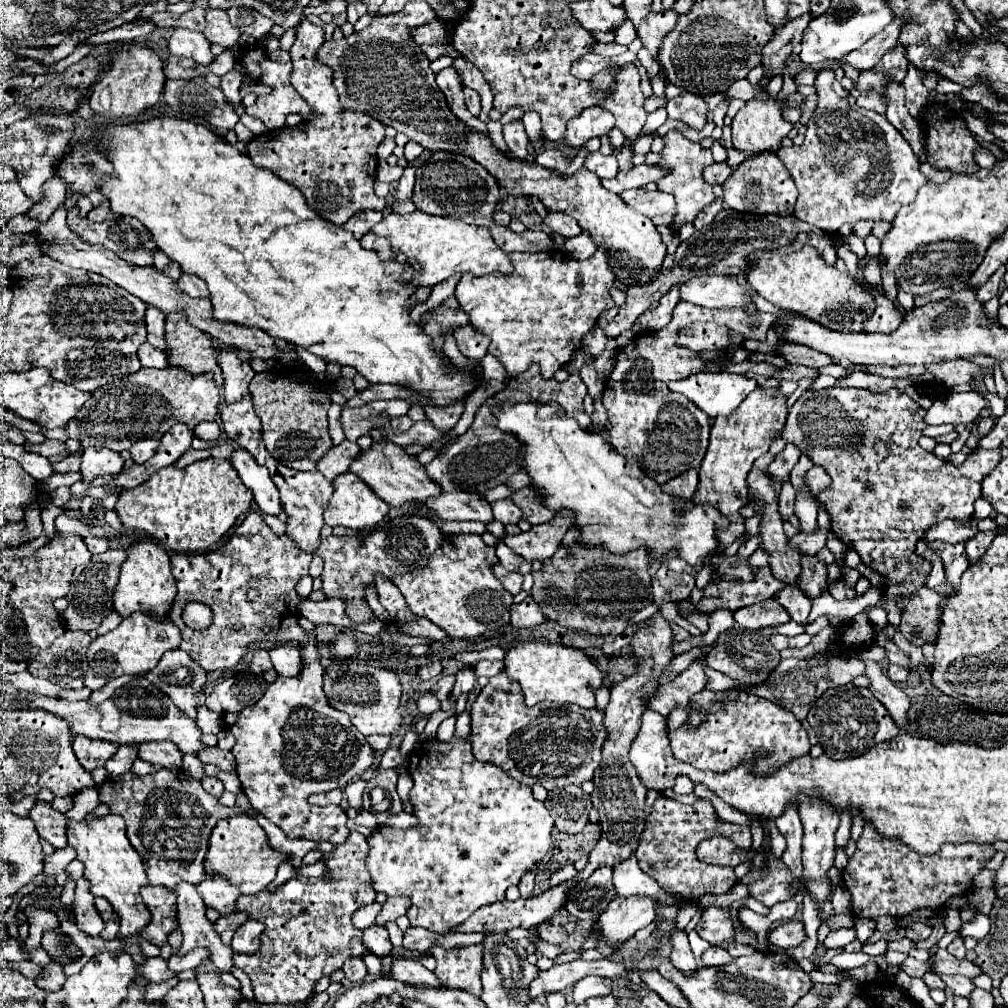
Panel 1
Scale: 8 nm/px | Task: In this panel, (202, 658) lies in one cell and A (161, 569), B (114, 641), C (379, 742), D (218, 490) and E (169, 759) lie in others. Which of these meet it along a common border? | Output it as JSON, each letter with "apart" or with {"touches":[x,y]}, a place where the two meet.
{"A":{"touches":[174,583]},"B":{"touches":[177,629]},"C":"apart","D":{"touches":[195,552]},"E":"apart"}

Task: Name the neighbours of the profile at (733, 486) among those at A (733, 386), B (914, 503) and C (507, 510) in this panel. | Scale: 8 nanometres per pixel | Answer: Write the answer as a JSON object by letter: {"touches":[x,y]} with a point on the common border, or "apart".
{"A":{"touches":[736,407]},"B":{"touches":[785,421]},"C":"apart"}

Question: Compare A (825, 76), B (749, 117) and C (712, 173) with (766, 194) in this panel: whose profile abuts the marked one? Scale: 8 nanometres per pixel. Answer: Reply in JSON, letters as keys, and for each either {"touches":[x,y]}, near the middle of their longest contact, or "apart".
{"A":{"touches":[791,179]},"B":{"touches":[762,152]},"C":{"touches":[728,177]}}

